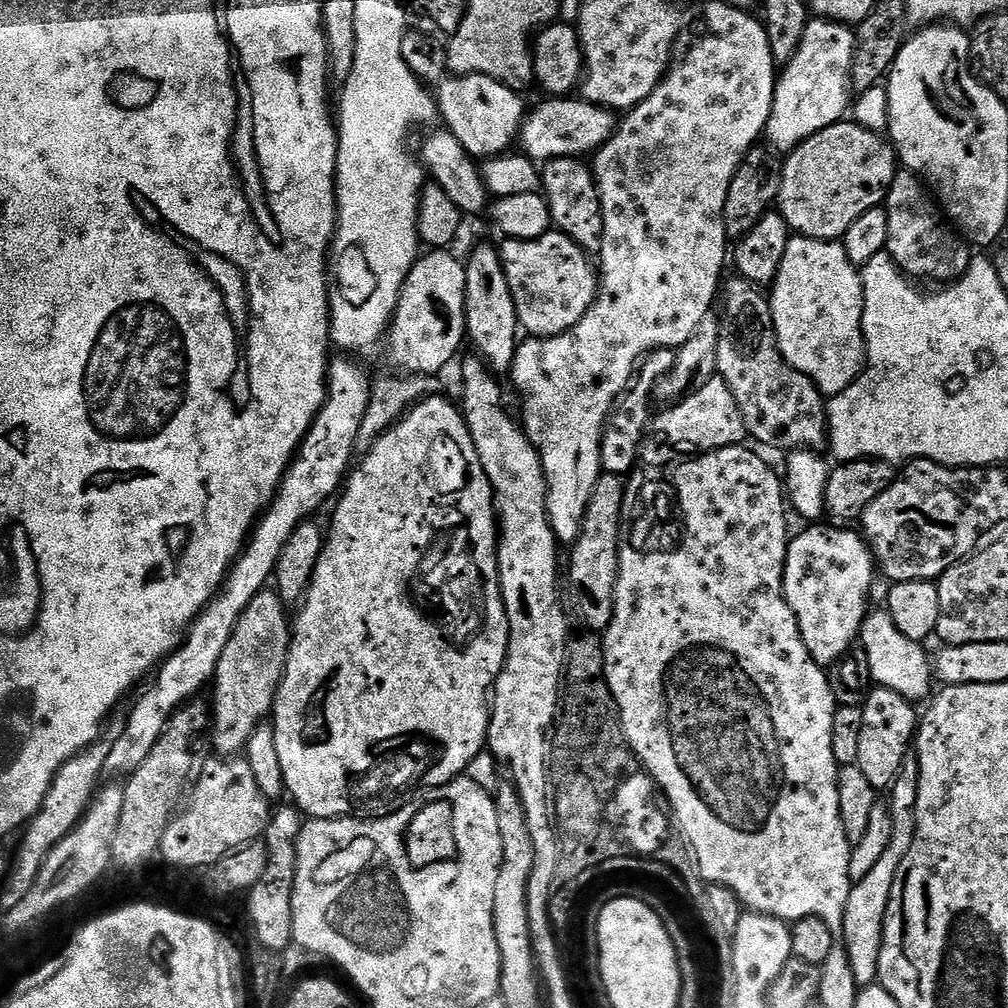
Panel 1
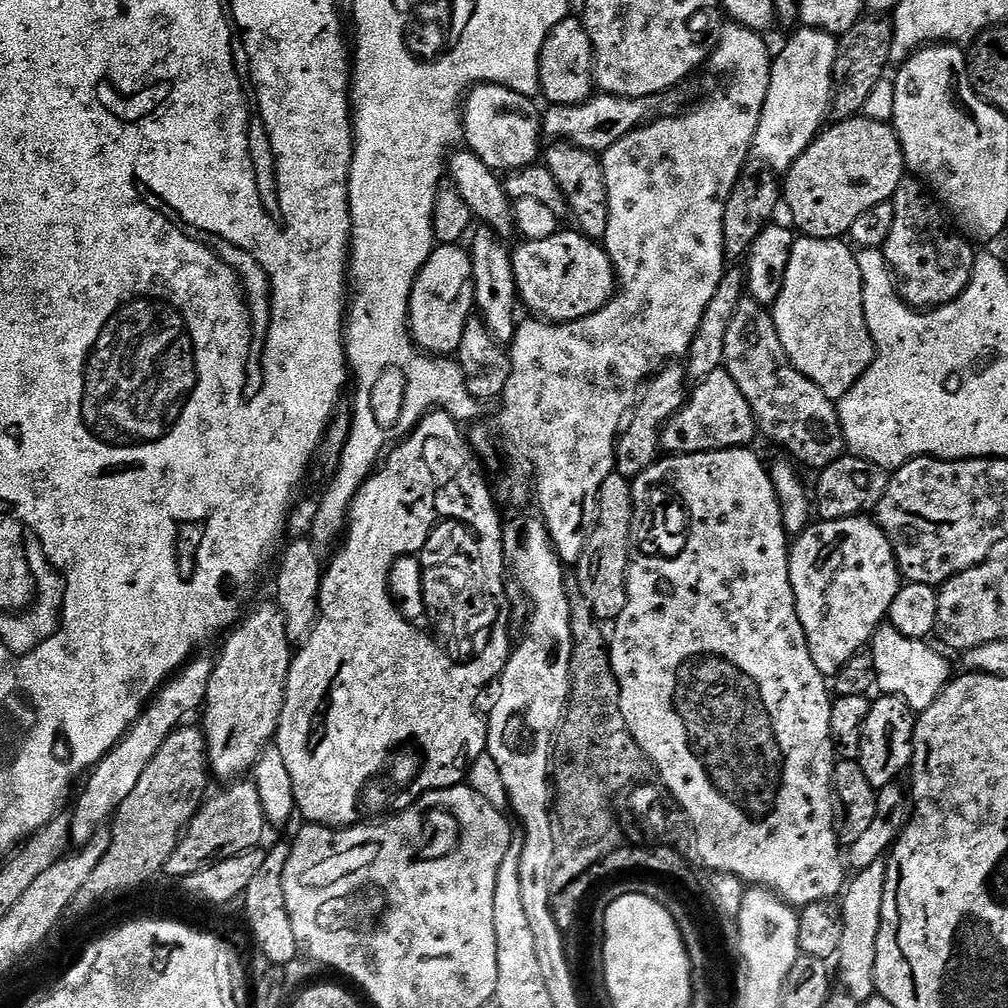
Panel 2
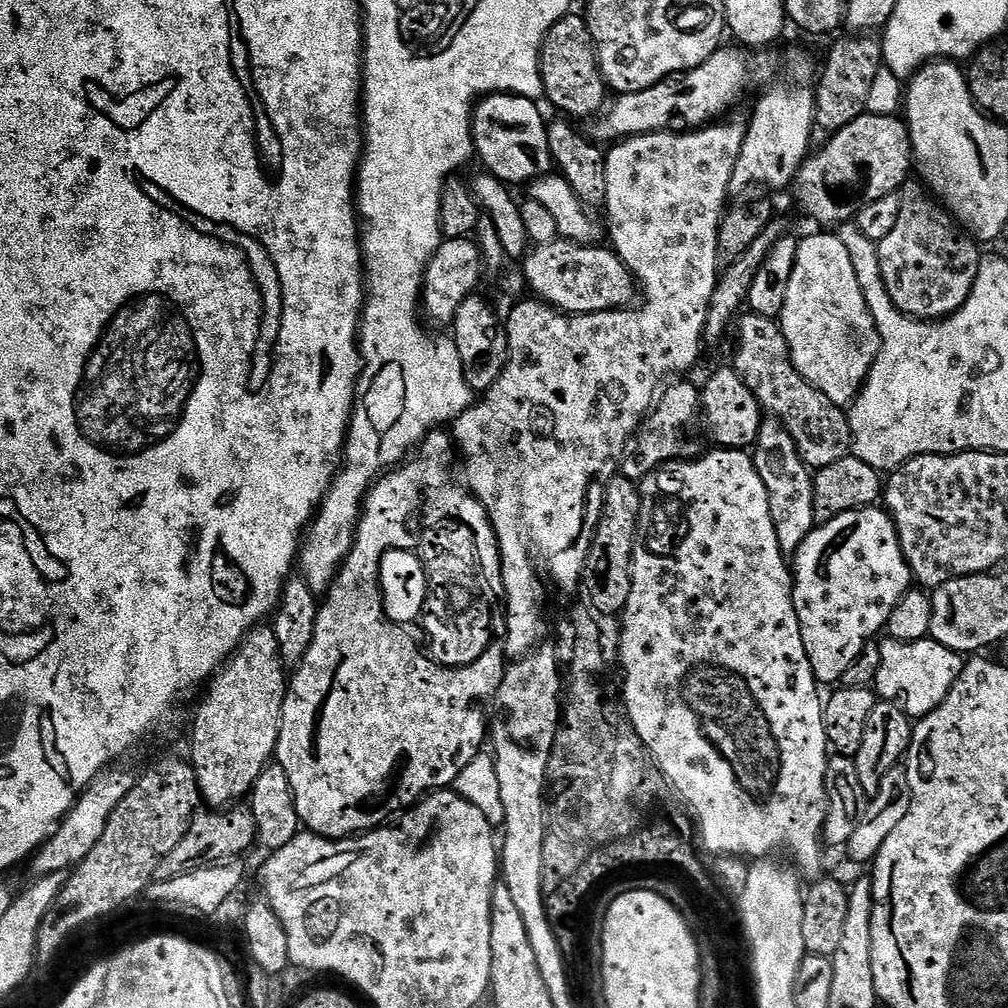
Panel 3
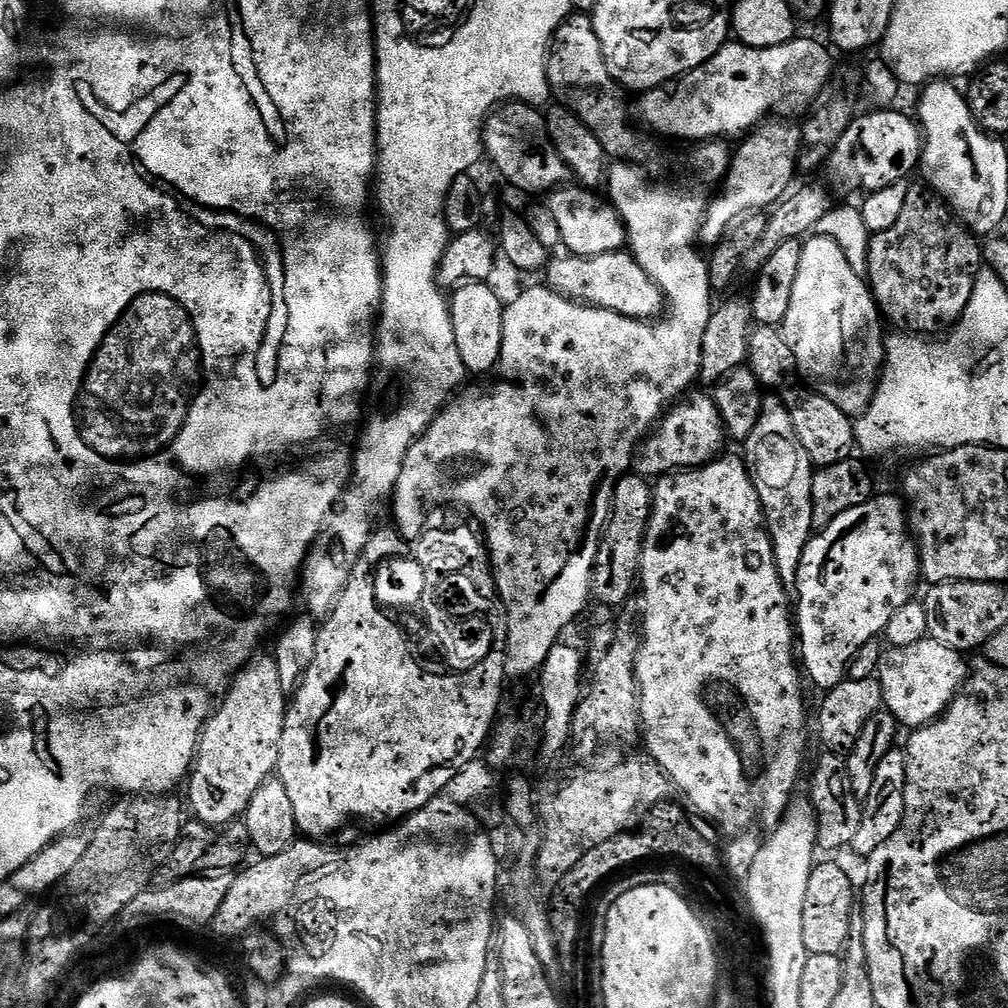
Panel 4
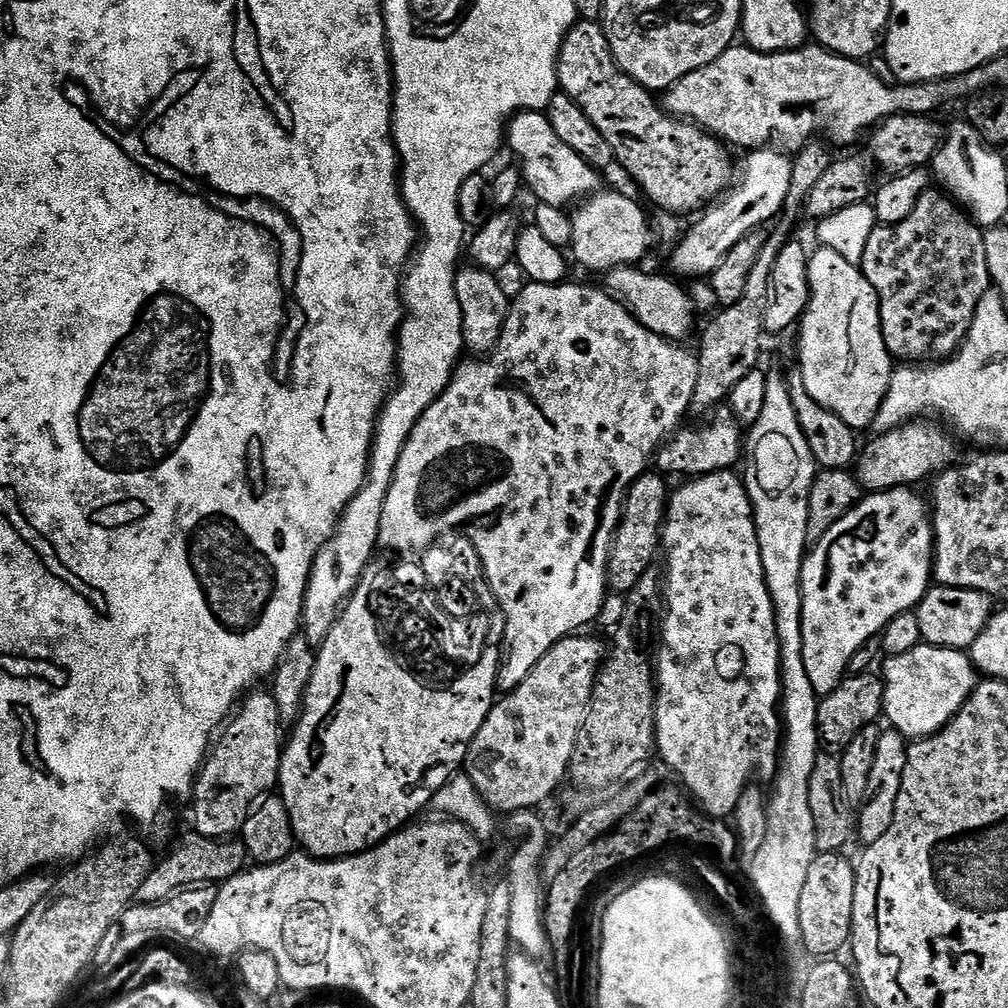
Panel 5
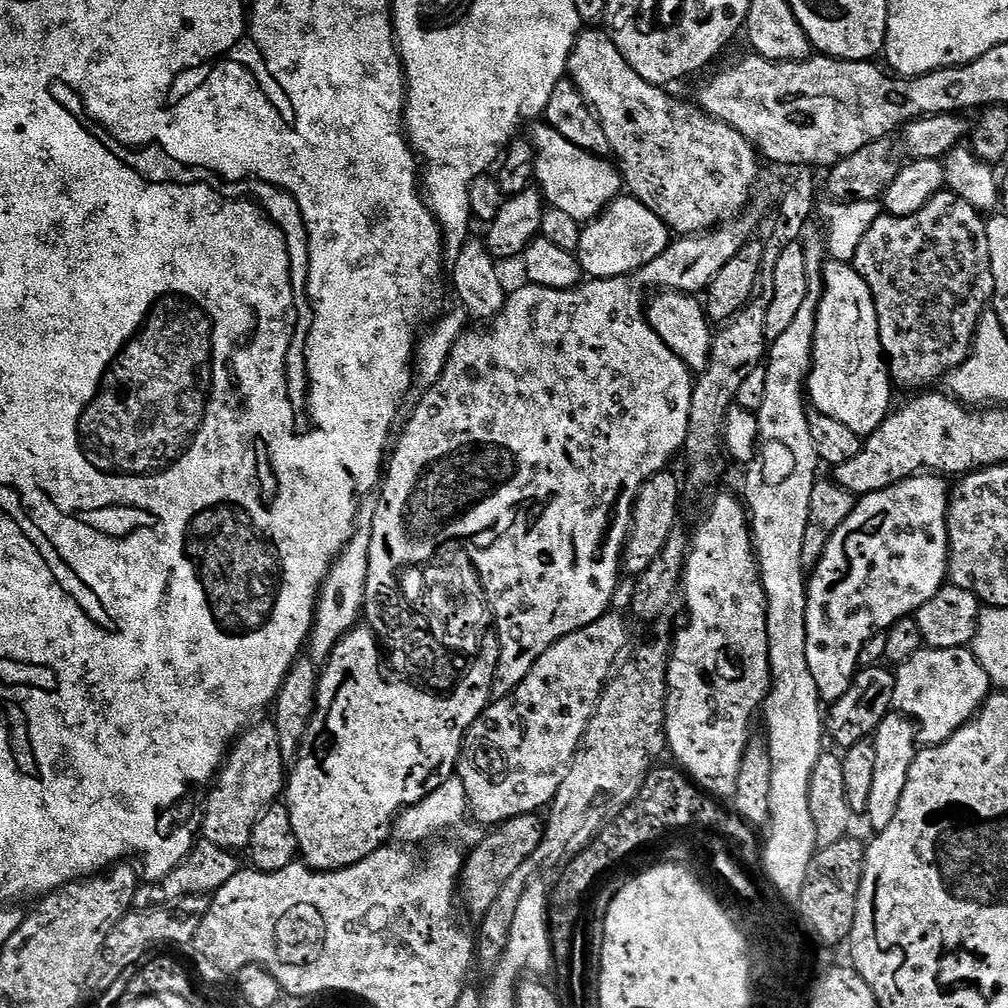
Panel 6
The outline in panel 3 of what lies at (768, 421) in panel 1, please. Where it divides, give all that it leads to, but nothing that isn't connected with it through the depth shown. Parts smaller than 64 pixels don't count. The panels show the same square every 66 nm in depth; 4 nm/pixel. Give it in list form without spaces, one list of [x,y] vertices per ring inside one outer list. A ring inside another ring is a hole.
[[[744,314],[739,317],[735,325],[734,336],[735,332],[736,361],[734,361],[734,367],[736,373],[740,375],[742,382],[746,382],[746,386],[750,386],[750,394],[758,398],[761,409],[771,419],[779,420],[780,425],[790,434],[790,438],[794,438],[794,446],[798,446],[798,454],[805,466],[810,470],[819,470],[826,466],[834,466],[834,462],[842,462],[842,458],[846,458],[852,452],[852,431],[848,421],[848,412],[841,405],[830,402],[830,398],[826,398],[822,390],[810,386],[810,382],[800,377],[779,323],[770,316]]]

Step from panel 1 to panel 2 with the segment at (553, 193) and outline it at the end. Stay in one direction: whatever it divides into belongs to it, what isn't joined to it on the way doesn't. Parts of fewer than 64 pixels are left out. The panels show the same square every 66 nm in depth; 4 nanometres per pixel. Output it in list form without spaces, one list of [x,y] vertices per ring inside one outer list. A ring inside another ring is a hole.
[[[552,142],[543,153],[542,164],[550,170],[550,174],[554,174],[554,182],[558,182],[562,190],[567,211],[570,216],[572,212],[576,219],[575,227],[589,240],[603,241],[608,229],[608,187],[601,157],[573,144]]]

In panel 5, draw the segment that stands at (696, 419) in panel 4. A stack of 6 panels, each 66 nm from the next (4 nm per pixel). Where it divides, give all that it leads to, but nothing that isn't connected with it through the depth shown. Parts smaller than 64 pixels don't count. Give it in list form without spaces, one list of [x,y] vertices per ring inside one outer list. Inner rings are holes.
[[[721,406],[712,409],[701,424],[704,424],[701,428],[681,427],[660,445],[660,451],[654,457],[654,464],[661,473],[669,477],[680,475],[684,476],[680,478],[699,478],[711,472],[735,469],[739,460],[741,463],[742,425],[731,408]]]

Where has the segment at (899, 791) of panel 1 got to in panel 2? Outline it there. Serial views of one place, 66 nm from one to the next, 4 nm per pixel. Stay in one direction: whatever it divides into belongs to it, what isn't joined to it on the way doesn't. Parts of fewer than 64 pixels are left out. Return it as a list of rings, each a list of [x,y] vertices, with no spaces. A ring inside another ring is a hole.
[[[879,859],[868,867],[859,869],[855,878],[847,883],[840,900],[840,916],[843,918],[842,946],[836,951],[834,964],[840,967],[838,972],[838,984],[843,991],[861,1002],[871,1000],[877,995],[876,991],[876,959],[878,958],[878,930],[881,929],[882,899],[885,893],[885,880],[888,873],[887,861]]]

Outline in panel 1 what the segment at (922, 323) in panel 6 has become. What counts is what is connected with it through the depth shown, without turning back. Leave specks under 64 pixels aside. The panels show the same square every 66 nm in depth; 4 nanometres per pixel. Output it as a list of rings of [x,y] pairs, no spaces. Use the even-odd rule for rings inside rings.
[[[907,170],[897,171],[894,182],[888,188],[886,207],[888,210],[886,251],[905,276],[959,278],[972,265],[973,249],[946,223],[945,217],[938,211],[937,201],[930,195],[925,181],[917,173]]]

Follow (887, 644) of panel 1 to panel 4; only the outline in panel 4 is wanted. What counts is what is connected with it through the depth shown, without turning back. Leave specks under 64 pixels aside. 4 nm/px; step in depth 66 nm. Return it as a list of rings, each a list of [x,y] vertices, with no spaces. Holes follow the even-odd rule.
[[[931,638],[905,648],[889,647],[881,655],[878,669],[884,708],[897,725],[904,727],[905,724],[908,730],[925,728],[937,720],[952,705],[952,699],[964,687],[969,675],[969,661],[961,653]]]

